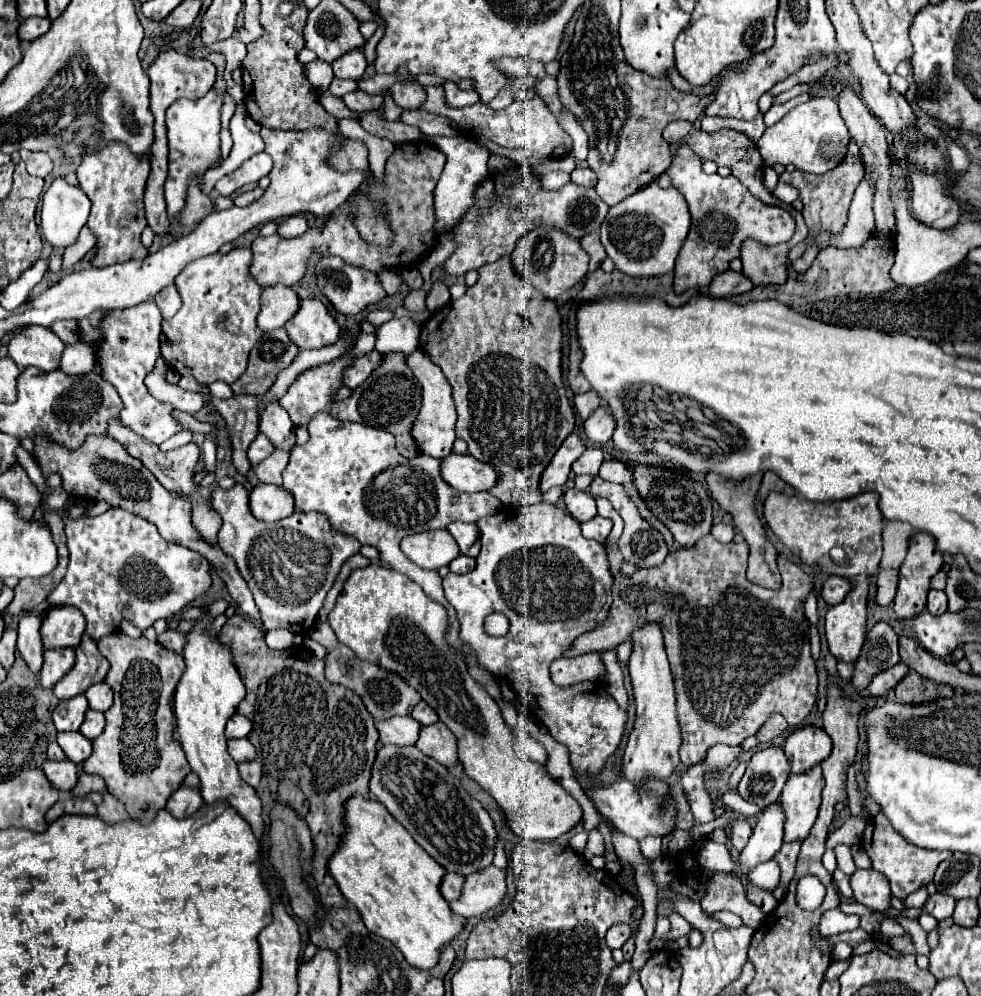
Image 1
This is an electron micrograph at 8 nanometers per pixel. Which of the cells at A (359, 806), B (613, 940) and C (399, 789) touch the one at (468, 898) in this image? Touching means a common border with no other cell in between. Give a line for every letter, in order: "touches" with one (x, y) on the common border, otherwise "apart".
A: touches (454, 913)
B: apart
C: touches (479, 871)

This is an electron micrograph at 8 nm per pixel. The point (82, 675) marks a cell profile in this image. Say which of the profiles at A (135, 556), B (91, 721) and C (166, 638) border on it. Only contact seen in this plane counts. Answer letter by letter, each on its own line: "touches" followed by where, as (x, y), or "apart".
A: touches (90, 637)
B: apart
C: apart

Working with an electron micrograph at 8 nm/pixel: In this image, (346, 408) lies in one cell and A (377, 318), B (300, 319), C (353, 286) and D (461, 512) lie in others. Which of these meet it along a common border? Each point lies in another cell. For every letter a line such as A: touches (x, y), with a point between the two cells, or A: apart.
A: apart
B: apart
C: apart
D: touches (375, 428)

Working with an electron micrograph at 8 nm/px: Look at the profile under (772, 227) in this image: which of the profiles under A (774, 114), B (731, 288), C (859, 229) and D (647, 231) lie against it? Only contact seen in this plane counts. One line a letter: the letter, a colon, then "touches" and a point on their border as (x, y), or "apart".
A: apart
B: touches (714, 276)
C: apart
D: touches (690, 222)

